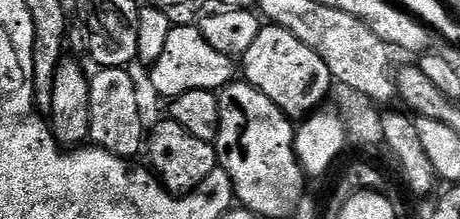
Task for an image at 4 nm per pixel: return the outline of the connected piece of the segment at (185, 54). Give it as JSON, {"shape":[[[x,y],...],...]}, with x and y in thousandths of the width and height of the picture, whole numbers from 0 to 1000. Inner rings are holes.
{"shape":[[[380,119],[374,123],[367,174],[359,187],[359,228],[350,228],[350,265],[326,297],[328,384],[361,447],[378,447],[402,429],[411,411],[446,411],[448,420],[467,420],[483,411],[504,379],[515,311],[507,297],[504,260],[480,247],[463,228],[430,123],[424,119]]]}

